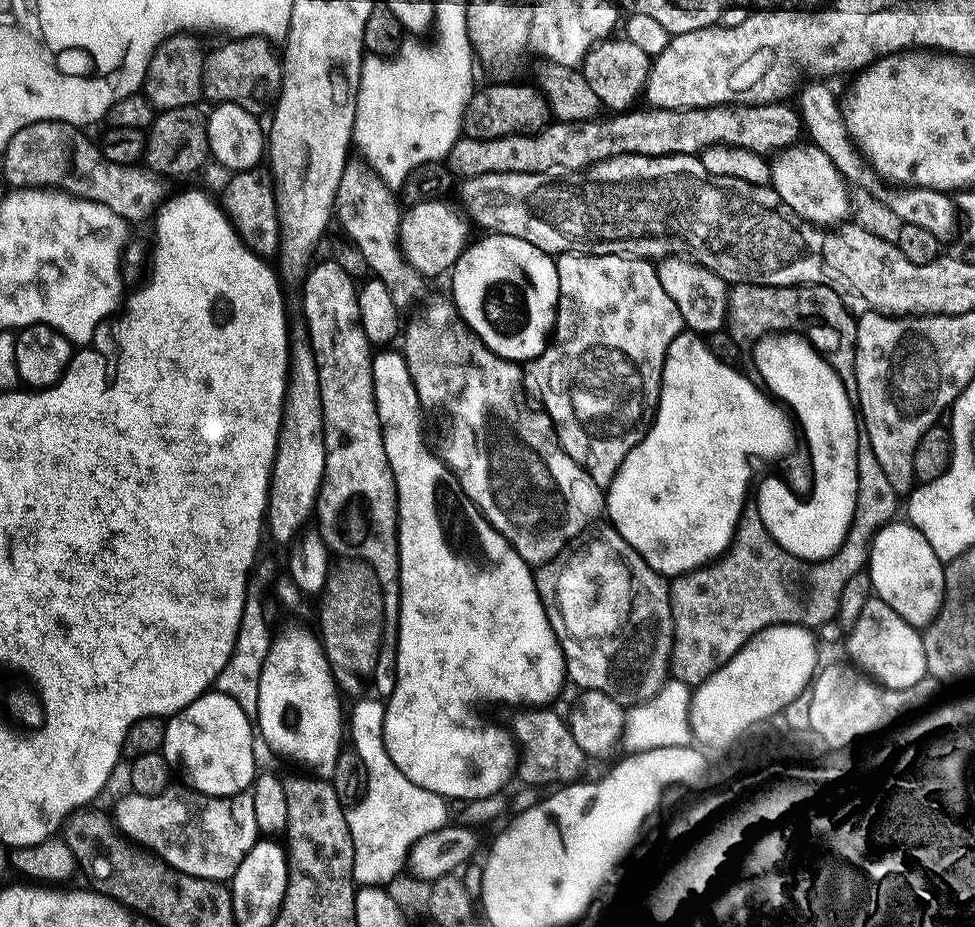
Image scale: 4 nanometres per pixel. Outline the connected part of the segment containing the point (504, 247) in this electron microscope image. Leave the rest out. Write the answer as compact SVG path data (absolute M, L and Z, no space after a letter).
M488 234L485 240L469 243L464 249L456 264L450 269L450 277L452 276L452 293L450 299L456 305L457 313L461 320L468 326L469 333L474 337L477 336L481 340L483 347L495 356L502 357L503 360L511 360L513 362L527 362L533 360L536 356L544 353L546 343L550 338L550 331L556 322L556 305L560 297L558 290L558 274L556 273L556 261L549 253L538 250L534 246L530 246L530 242L522 242L522 238L514 238L513 236L502 236L499 234Z

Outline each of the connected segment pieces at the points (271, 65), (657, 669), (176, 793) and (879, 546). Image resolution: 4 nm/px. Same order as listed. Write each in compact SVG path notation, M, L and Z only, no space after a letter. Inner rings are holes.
M242 36L232 38L221 48L216 48L204 57L202 74L202 96L213 105L233 104L242 106L242 110L251 112L260 118L271 113L280 99L280 87L284 81L284 65L278 52L275 52L273 41L263 36Z
M608 526L602 533L604 543L610 546L613 555L620 560L628 568L628 573L632 576L633 585L636 589L632 598L632 611L628 614L626 623L621 627L620 631L615 633L607 641L609 652L608 656L600 656L596 660L597 672L584 672L584 648L585 645L574 637L564 634L559 637L560 649L564 652L564 667L566 676L569 681L572 680L577 684L580 690L598 690L605 692L610 698L617 700L621 706L635 706L643 704L646 700L651 700L652 695L666 683L670 676L670 665L672 663L672 598L670 595L669 585L666 583L665 577L647 564L642 558L642 554L638 554L638 550L624 541L622 534L618 534L615 528Z
M187 786L169 787L160 793L159 796L143 796L132 792L124 796L116 804L116 818L114 824L120 836L127 838L133 845L156 854L160 848L160 840L180 840L184 836L184 812L188 812L188 852L180 848L168 848L162 853L164 863L174 870L185 872L198 878L207 880L218 880L221 882L231 881L232 876L238 870L246 854L255 846L258 837L261 835L258 826L258 818L254 818L254 798L251 791L239 792L233 796L204 796Z
M908 522L894 523L885 523L871 537L870 551L866 556L866 572L871 587L876 587L875 595L885 600L903 620L920 630L936 616L944 596L944 564L936 557L920 529L913 528Z

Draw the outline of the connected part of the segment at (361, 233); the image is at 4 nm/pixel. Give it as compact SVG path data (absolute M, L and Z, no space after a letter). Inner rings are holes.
M349 162L344 167L342 182L338 182L336 191L336 203L334 205L334 216L344 227L343 235L347 239L354 241L358 250L362 250L362 258L366 258L368 263L368 272L375 279L382 281L386 290L390 290L390 298L398 310L412 308L424 296L425 277L414 268L410 261L404 259L404 251L400 248L400 217L402 208L396 205L393 189L389 188L383 180L380 179L372 170L361 163Z

